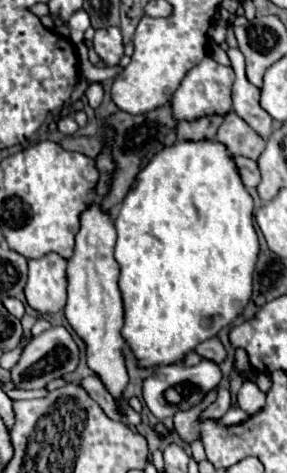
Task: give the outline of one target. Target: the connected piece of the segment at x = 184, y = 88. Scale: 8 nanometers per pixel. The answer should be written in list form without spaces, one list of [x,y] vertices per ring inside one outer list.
[[[204,57],[204,61],[200,61],[196,67],[192,67],[184,81],[180,83],[180,87],[176,89],[176,93],[172,95],[172,111],[176,119],[198,119],[204,115],[226,115],[232,109],[232,99],[230,99],[230,89],[234,83],[234,71],[232,67],[224,67],[220,63],[216,63],[212,57]]]

